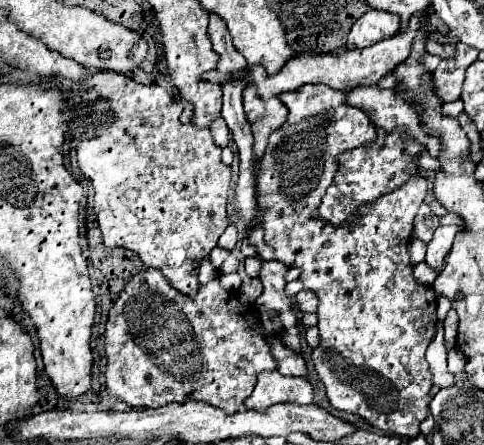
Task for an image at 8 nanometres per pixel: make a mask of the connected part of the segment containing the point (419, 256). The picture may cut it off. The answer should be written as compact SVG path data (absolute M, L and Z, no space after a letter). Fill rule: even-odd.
M421 240L409 242L408 253L412 264L420 263L425 260L427 245Z

